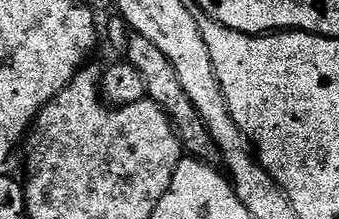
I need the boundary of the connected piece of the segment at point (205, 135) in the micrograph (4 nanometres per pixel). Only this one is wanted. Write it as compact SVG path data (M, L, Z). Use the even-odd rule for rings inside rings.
M133 33L128 38L124 49L126 55L129 56L126 57L128 64L136 67L143 75L148 100L154 101L173 122L173 128L177 130L177 137L181 140L182 150L188 156L205 162L206 165L216 166L221 161L219 147L215 143L215 139L211 139L211 131L207 131L199 111L195 111L195 103L191 103L187 91L183 91L183 83L179 83L179 75L175 71L175 67L171 67L171 59L167 59L167 55L163 55L163 51L159 51L159 47L155 47L155 43L151 43L151 39L145 39L139 33Z

